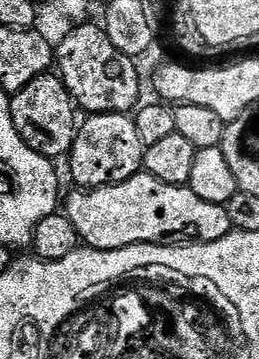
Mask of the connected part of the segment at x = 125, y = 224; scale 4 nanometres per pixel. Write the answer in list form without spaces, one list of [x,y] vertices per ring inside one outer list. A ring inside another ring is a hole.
[[[146,171],[116,185],[74,192],[66,194],[65,216],[77,227],[80,242],[92,249],[120,249],[172,239],[216,241],[232,232],[226,205],[205,203],[190,187],[163,183]]]

